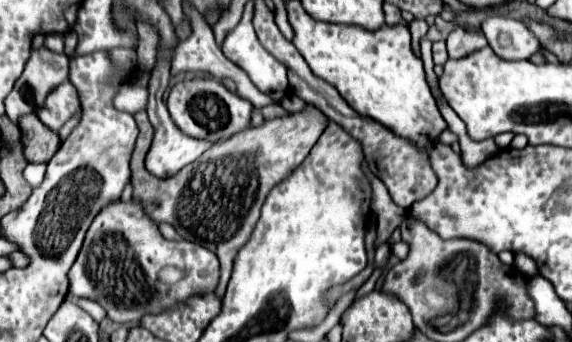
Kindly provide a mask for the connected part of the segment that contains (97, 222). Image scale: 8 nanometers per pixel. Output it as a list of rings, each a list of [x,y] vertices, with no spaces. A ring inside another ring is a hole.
[[[140,201],[112,203],[96,215],[68,279],[70,291],[104,303],[116,323],[136,325],[146,313],[160,313],[172,303],[218,285],[220,263],[212,251],[192,241],[166,241],[158,227],[144,215]],[[172,265],[182,271],[172,271]]]

